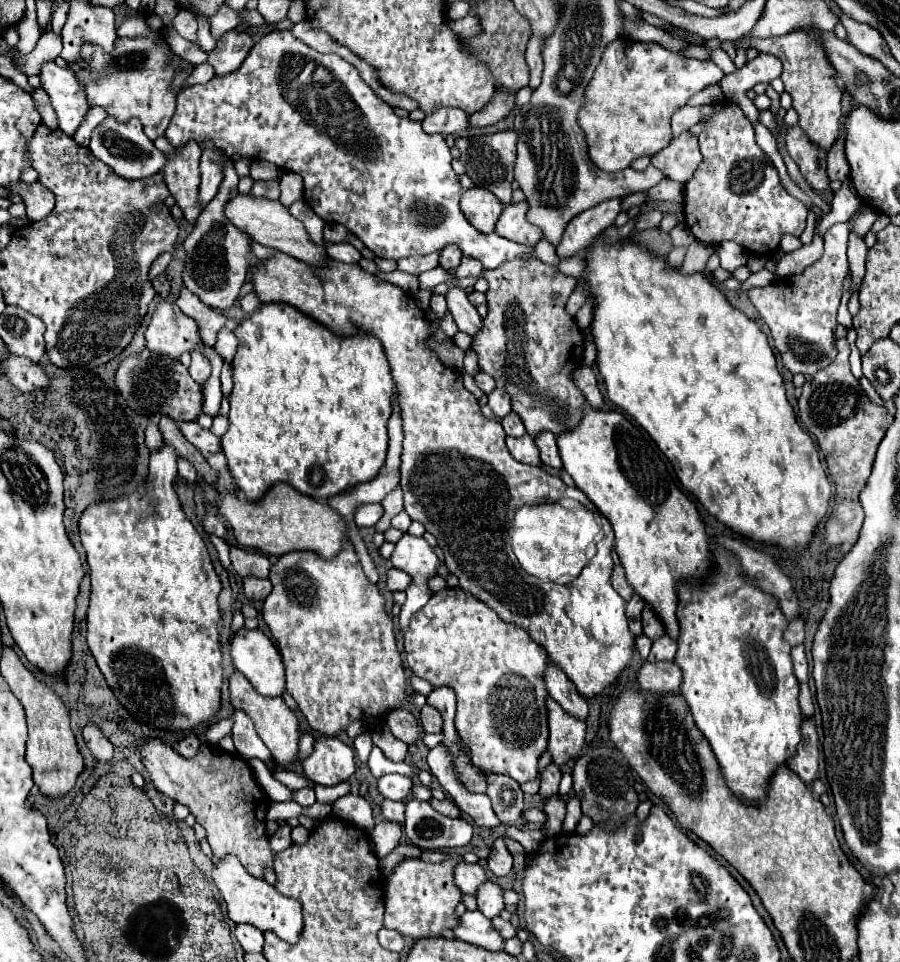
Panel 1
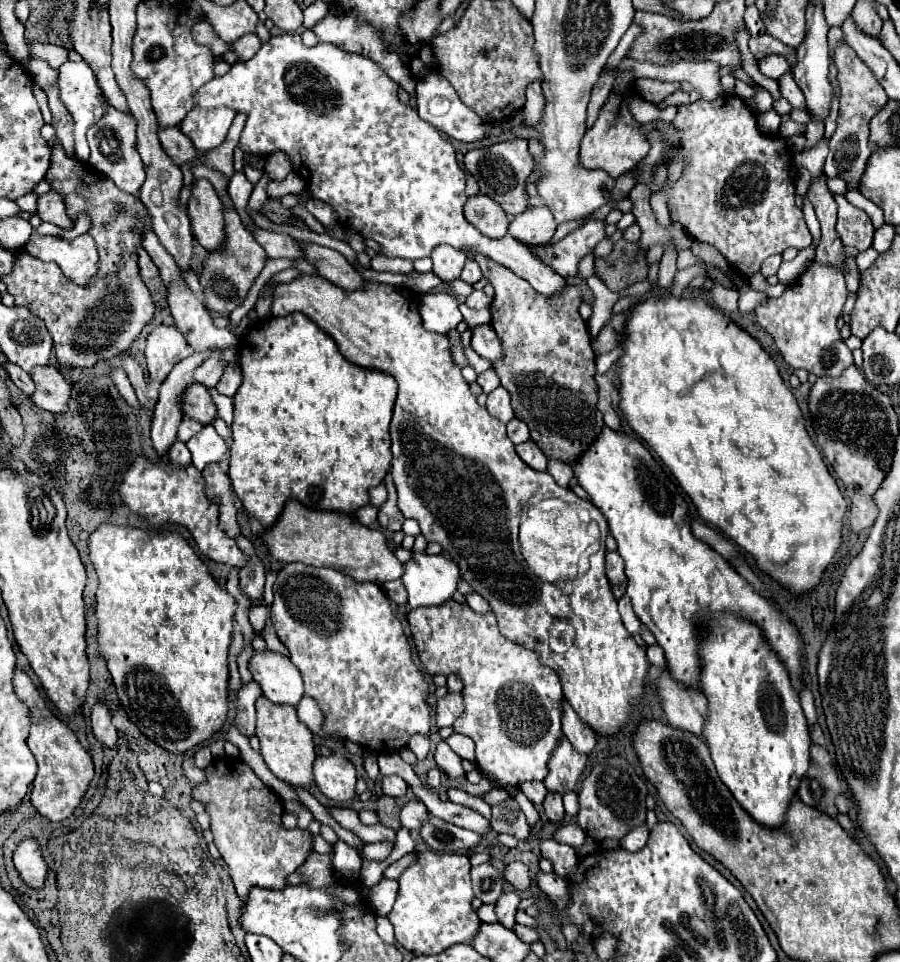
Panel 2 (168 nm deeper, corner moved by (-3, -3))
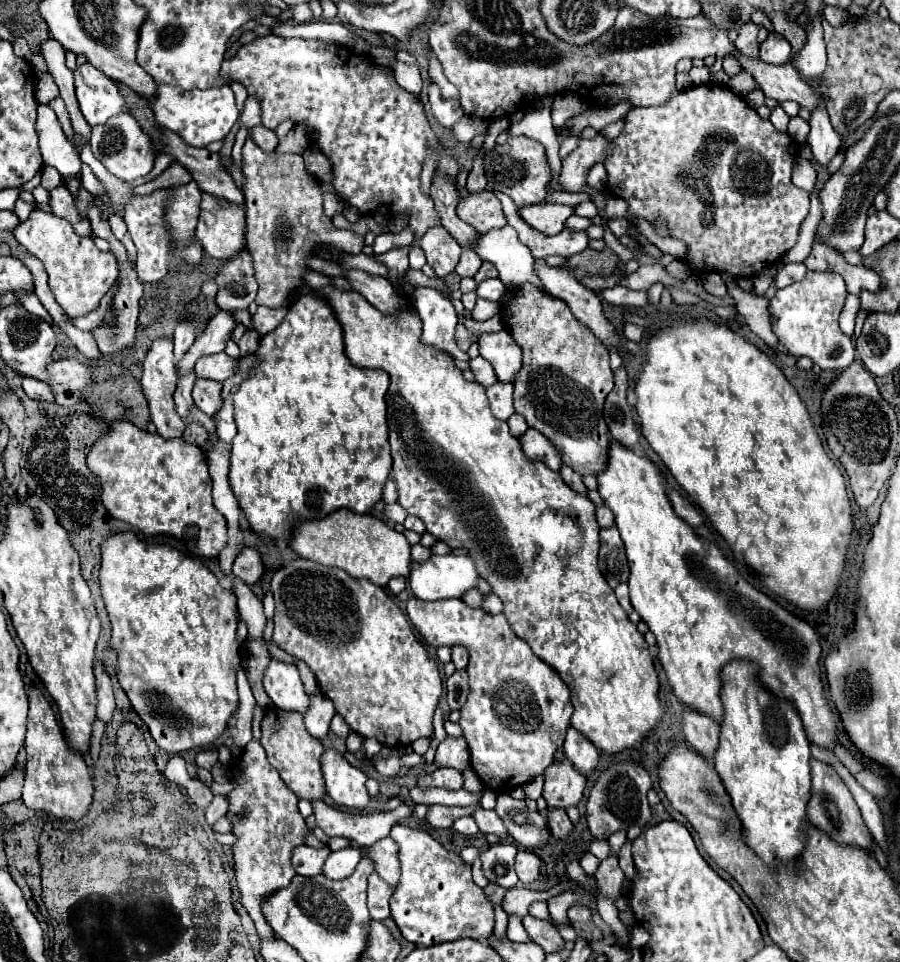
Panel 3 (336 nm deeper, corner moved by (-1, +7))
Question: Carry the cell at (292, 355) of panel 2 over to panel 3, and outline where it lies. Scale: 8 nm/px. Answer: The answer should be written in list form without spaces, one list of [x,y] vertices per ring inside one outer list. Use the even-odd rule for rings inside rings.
[[[314,292],[300,296],[290,308],[284,320],[278,324],[276,330],[264,334],[260,338],[260,346],[254,352],[258,358],[254,370],[244,378],[240,384],[238,392],[232,394],[234,400],[234,420],[238,426],[238,434],[232,440],[232,464],[230,464],[230,486],[232,492],[250,524],[250,528],[258,534],[266,534],[270,538],[284,538],[288,540],[292,534],[292,524],[298,518],[320,518],[326,516],[338,508],[350,508],[354,512],[368,512],[374,502],[380,500],[384,482],[390,476],[392,470],[392,456],[390,456],[390,446],[388,446],[388,422],[386,422],[386,390],[390,384],[390,376],[384,370],[366,370],[366,368],[356,368],[348,356],[344,354],[344,342],[342,342],[342,328],[338,320],[334,318],[332,308]]]

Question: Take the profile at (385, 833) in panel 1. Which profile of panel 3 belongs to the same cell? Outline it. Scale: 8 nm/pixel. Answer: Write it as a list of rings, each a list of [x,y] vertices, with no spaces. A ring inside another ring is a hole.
[[[382,838],[376,844],[368,848],[368,858],[374,860],[378,876],[395,887],[400,880],[400,862],[398,862],[398,850],[396,842],[392,838]]]

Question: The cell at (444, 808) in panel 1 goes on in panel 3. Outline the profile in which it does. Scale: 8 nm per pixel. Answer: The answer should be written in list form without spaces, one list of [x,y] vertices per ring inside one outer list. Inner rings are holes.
[[[476,808],[474,814],[472,814],[472,818],[476,820],[480,832],[484,832],[484,834],[498,834],[498,836],[502,836],[502,838],[508,836],[508,834],[506,834],[506,828],[504,828],[504,824],[502,824],[502,820],[496,816],[494,810]]]

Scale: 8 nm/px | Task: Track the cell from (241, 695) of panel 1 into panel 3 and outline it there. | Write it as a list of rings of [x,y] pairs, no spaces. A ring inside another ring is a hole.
[[[272,708],[270,716],[264,716],[264,720],[262,720],[260,744],[266,750],[270,766],[280,772],[280,778],[284,780],[284,784],[294,794],[298,794],[298,798],[320,800],[326,794],[324,778],[320,772],[320,754],[324,752],[324,748],[322,748],[322,742],[304,728],[300,714]]]

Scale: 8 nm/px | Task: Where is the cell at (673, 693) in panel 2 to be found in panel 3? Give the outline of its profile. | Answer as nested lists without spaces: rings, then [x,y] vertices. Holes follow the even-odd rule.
[[[684,706],[682,710],[682,730],[686,734],[686,740],[706,758],[712,758],[718,748],[718,734],[720,724],[708,716],[700,714],[698,710]]]

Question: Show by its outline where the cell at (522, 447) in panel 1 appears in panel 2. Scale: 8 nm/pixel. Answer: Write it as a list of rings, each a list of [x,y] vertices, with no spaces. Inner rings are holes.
[[[532,440],[518,444],[518,446],[516,446],[516,452],[518,452],[518,456],[520,456],[530,468],[534,468],[534,470],[546,470],[548,458],[544,456],[544,452],[542,452]]]

